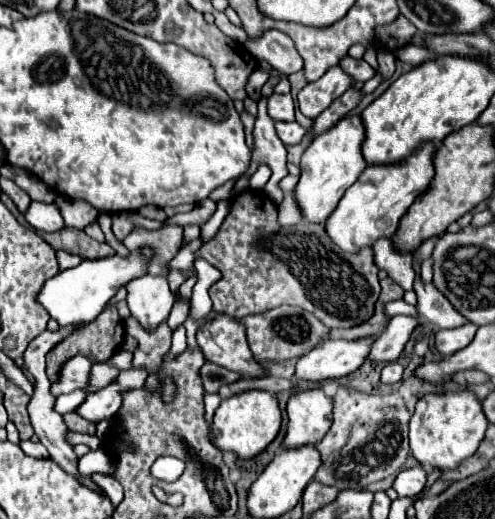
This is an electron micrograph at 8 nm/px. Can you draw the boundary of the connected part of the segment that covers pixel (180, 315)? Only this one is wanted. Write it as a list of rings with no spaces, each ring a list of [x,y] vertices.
[[[185,300],[185,302],[175,302],[175,306],[173,306],[173,310],[171,310],[169,318],[167,318],[167,324],[169,324],[171,332],[177,330],[179,324],[185,322],[187,314],[189,314],[189,300]]]

